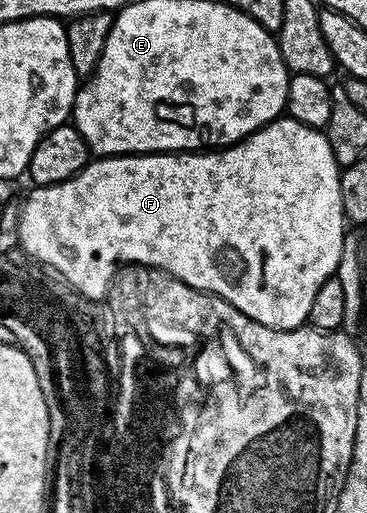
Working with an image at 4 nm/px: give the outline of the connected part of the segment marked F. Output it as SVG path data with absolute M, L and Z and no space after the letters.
M291 117L276 119L273 123L257 129L253 135L247 135L243 143L231 149L217 150L215 153L149 153L96 157L65 183L31 188L28 200L23 200L20 209L20 247L28 254L25 256L31 257L37 264L53 267L75 291L88 299L100 301L107 296L108 287L121 265L139 265L145 269L159 269L165 275L170 275L194 289L208 292L209 296L224 299L231 310L240 311L270 329L292 331L308 323L314 296L328 279L335 276L336 267L344 252L346 220L342 209L341 170L334 161L327 134L323 130L302 125L302 121Z

